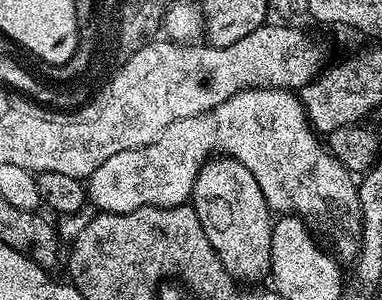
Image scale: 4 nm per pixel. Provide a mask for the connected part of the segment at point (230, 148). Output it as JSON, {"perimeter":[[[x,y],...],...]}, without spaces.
{"perimeter":[[[251,87],[245,91],[239,91],[226,101],[222,101],[222,105],[218,105],[212,111],[207,111],[194,117],[186,117],[182,121],[174,121],[174,125],[167,127],[150,145],[139,147],[138,149],[126,149],[122,153],[114,153],[114,157],[110,157],[107,161],[102,161],[102,165],[98,165],[98,169],[94,169],[94,173],[88,176],[86,180],[87,202],[91,206],[93,203],[97,212],[109,211],[110,213],[130,213],[134,209],[142,209],[143,207],[179,207],[189,202],[194,189],[194,181],[201,169],[204,168],[204,164],[208,162],[210,157],[219,155],[229,159],[237,159],[242,165],[246,165],[246,169],[250,169],[250,174],[254,176],[254,181],[258,181],[258,189],[262,189],[262,197],[266,197],[268,206],[272,208],[273,212],[300,213],[300,210],[308,211],[309,216],[307,215],[307,218],[310,220],[311,226],[317,232],[320,230],[326,238],[333,239],[336,242],[337,252],[335,251],[335,254],[345,264],[347,264],[346,262],[348,262],[348,265],[355,264],[356,254],[360,251],[360,242],[362,241],[362,209],[360,208],[360,189],[357,180],[354,178],[353,172],[347,171],[332,156],[327,146],[322,142],[321,136],[312,130],[312,125],[308,122],[308,114],[304,112],[304,106],[300,103],[299,94],[295,90],[286,87]]]}

